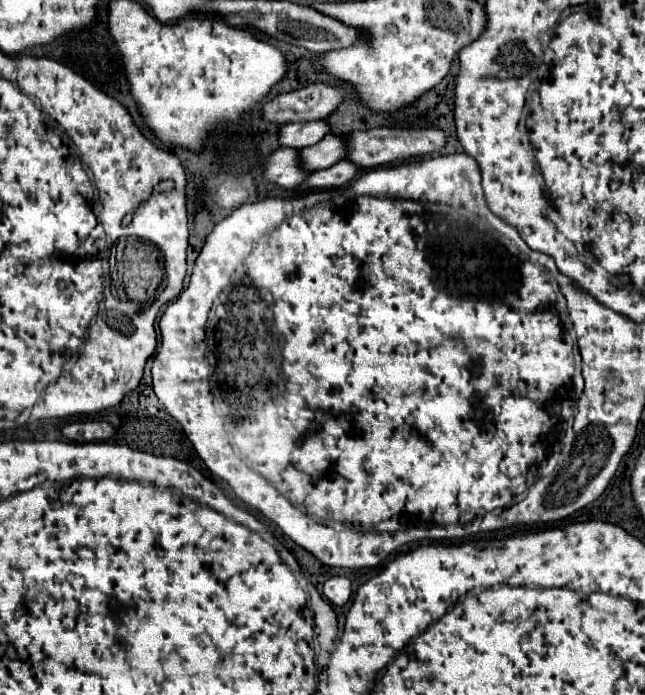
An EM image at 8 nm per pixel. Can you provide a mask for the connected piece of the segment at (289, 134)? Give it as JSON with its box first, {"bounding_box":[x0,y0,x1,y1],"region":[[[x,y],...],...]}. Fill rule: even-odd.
{"bounding_box":[279,119,331,149],"region":[[[323,119],[289,123],[281,129],[279,141],[283,147],[305,149],[311,145],[317,145],[317,141],[321,141],[329,131],[331,131],[331,125],[329,125],[329,121],[323,121]]]}

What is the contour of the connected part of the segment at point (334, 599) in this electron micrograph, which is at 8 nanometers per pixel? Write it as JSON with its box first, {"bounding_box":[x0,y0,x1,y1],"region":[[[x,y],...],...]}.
{"bounding_box":[323,577,351,605],"region":[[[331,577],[323,585],[323,597],[333,605],[347,603],[349,595],[351,595],[351,583],[345,577]]]}

